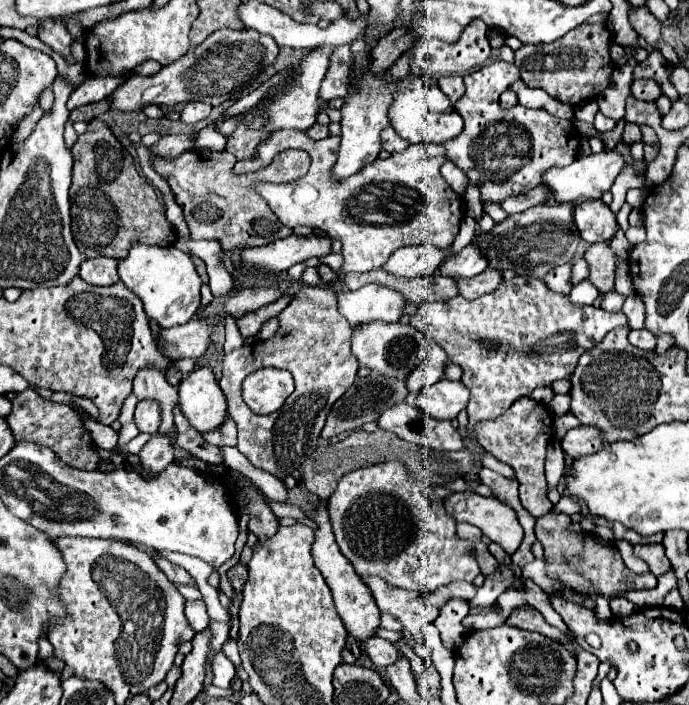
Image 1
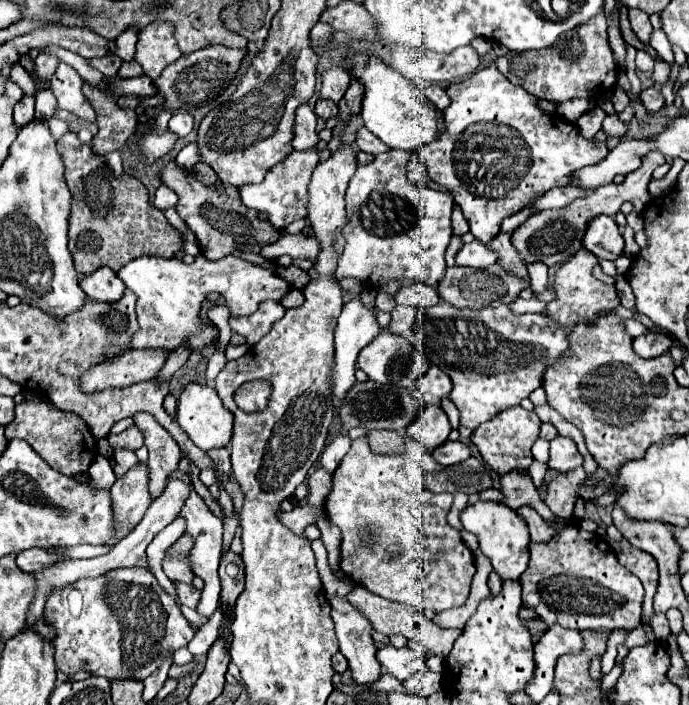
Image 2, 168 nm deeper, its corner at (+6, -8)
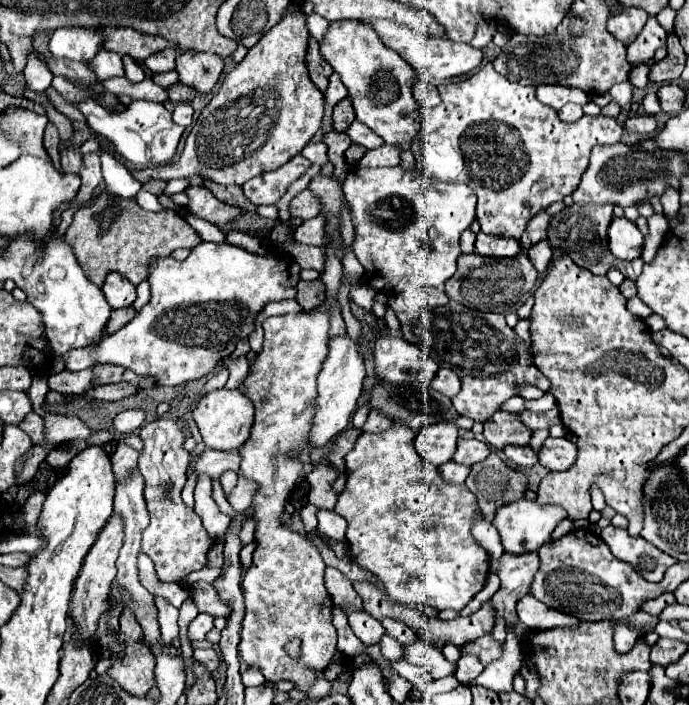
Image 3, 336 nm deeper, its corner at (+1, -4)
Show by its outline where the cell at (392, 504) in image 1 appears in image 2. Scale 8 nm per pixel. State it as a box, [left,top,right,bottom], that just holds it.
[325,436,475,612]

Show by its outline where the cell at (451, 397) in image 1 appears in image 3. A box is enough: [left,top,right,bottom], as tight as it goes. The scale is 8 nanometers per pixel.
[416,422,458,466]

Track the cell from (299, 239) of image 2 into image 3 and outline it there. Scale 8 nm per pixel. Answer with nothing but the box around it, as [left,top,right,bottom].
[294,216,326,246]

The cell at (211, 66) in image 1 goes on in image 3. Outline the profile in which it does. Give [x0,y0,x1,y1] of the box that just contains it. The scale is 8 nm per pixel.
[176,52,224,94]

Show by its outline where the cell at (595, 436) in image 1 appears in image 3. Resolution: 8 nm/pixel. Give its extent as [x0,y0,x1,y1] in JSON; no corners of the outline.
[538,438,578,470]

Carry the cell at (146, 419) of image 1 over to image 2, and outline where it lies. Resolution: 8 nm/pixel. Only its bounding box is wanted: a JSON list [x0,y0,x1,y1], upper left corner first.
[107,426,143,450]

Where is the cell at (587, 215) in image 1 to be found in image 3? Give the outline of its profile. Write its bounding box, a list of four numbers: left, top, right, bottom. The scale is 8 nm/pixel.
[608,218,642,260]

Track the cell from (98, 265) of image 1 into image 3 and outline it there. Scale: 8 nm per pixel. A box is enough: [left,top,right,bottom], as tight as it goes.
[102,272,136,308]

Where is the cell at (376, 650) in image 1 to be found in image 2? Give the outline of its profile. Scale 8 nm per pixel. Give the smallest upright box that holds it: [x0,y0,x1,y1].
[377,644,427,682]

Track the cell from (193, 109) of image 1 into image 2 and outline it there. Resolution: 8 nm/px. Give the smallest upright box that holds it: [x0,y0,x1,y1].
[169,112,193,136]

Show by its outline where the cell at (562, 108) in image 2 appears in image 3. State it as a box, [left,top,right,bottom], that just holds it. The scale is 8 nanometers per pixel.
[536,86,590,110]

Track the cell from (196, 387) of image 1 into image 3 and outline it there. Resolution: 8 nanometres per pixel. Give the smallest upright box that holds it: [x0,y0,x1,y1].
[192,390,254,450]

